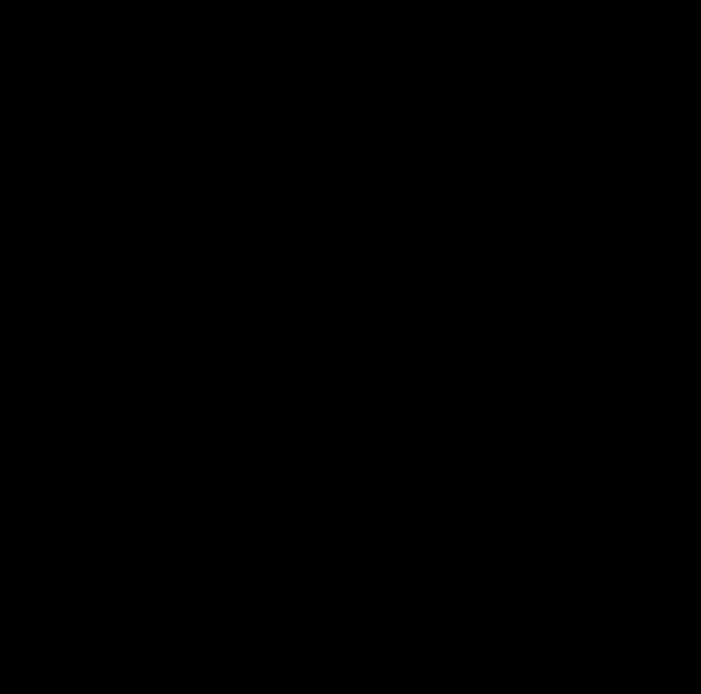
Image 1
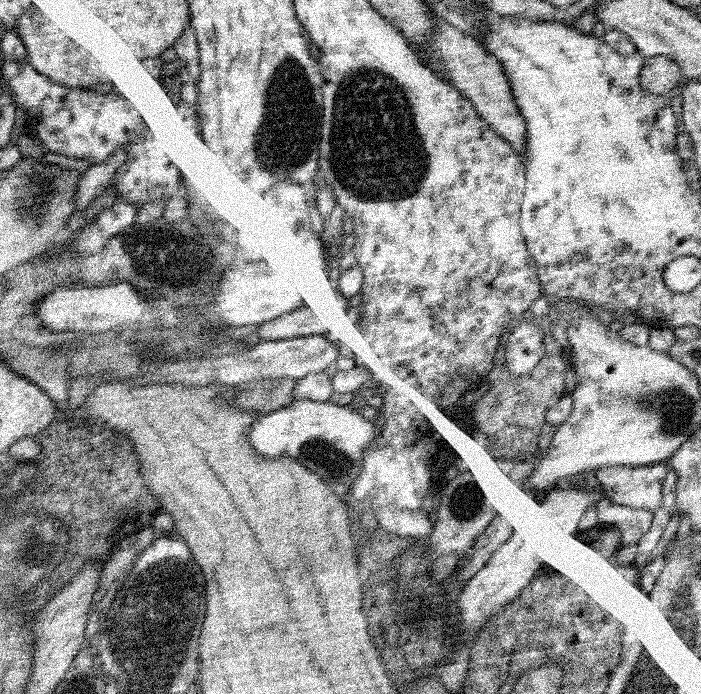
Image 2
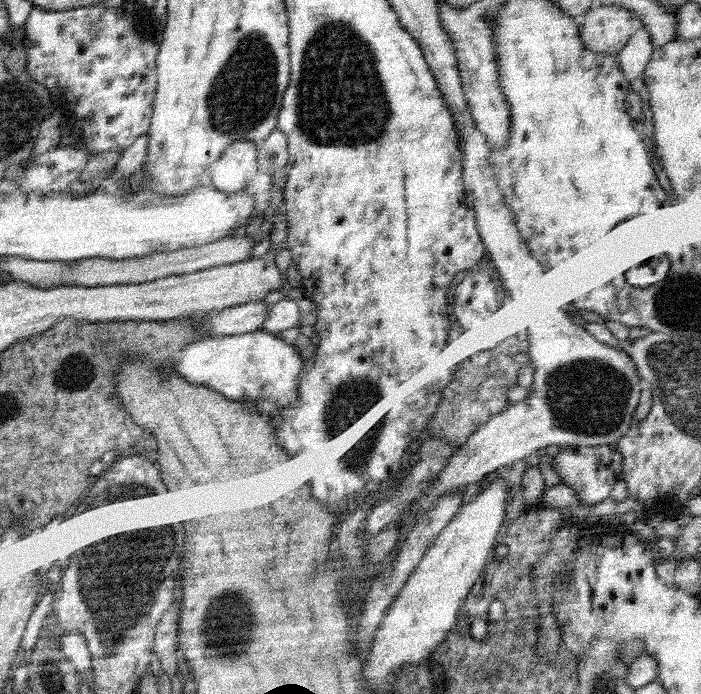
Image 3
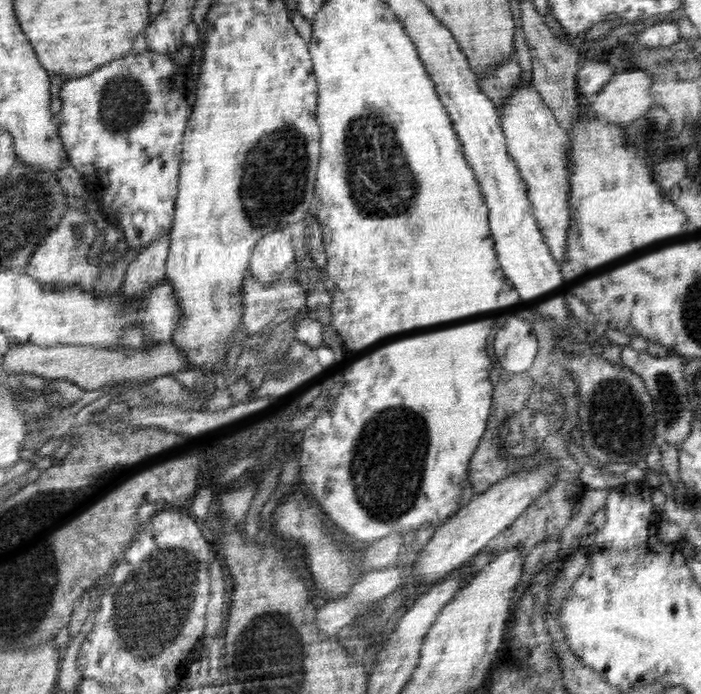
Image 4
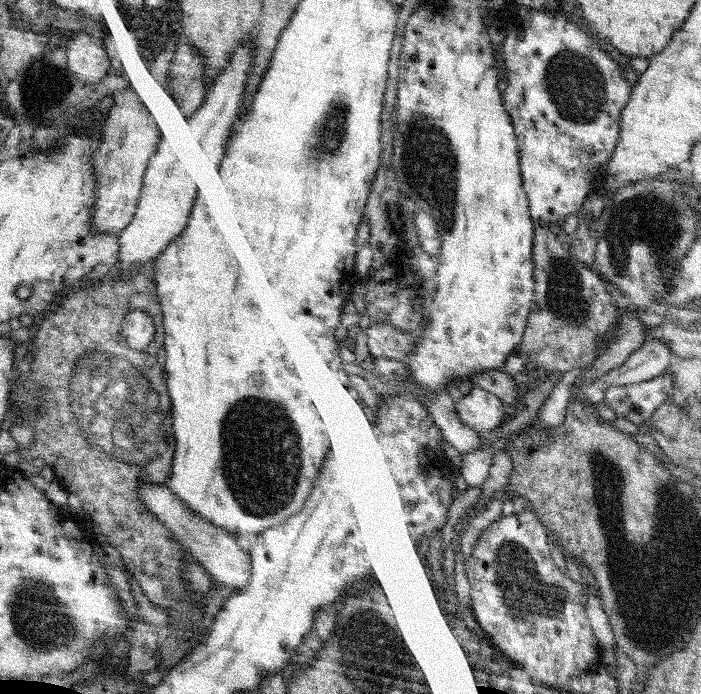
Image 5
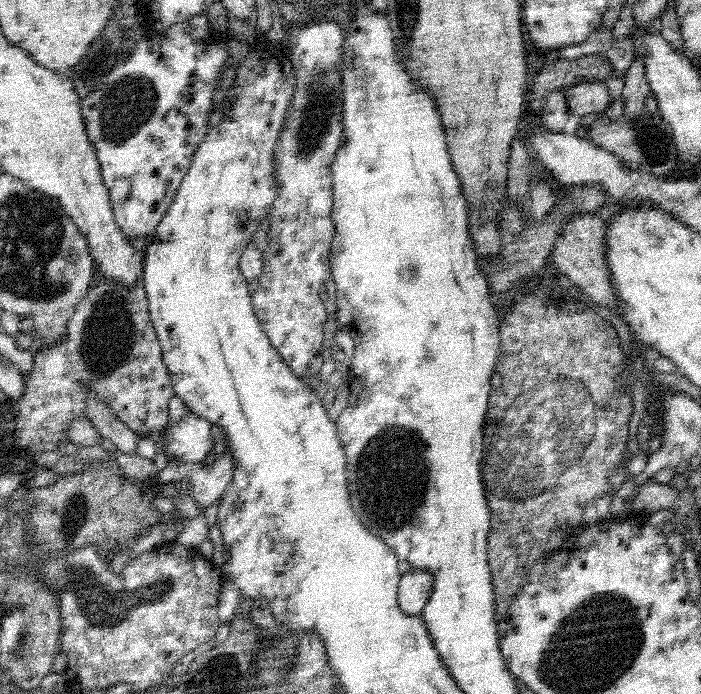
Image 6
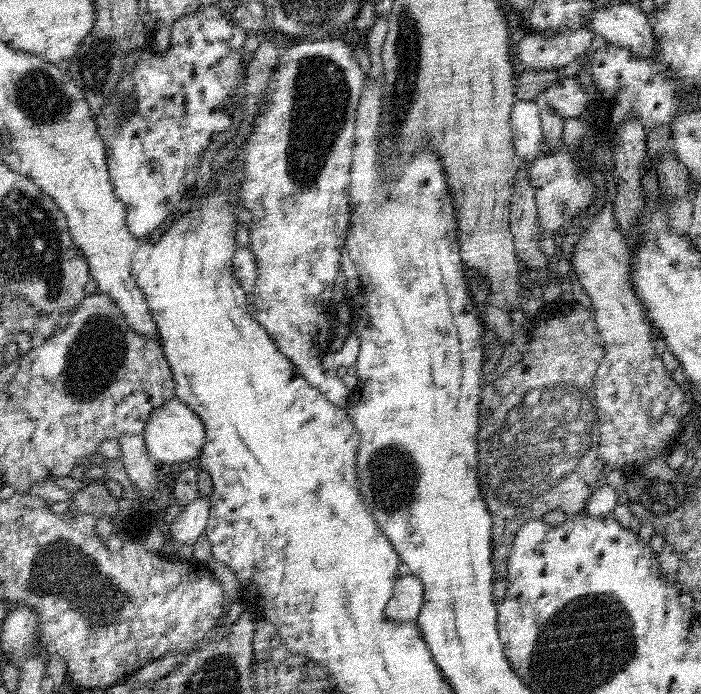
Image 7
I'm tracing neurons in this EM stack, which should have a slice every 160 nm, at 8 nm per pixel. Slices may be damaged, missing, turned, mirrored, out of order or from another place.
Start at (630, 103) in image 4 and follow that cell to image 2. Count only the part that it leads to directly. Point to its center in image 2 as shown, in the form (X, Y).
(657, 76)

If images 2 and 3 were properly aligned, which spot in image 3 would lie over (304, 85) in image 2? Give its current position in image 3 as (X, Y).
(269, 31)

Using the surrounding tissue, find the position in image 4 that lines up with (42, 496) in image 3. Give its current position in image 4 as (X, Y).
(86, 556)

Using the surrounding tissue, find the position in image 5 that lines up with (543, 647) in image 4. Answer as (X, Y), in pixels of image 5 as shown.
(98, 625)

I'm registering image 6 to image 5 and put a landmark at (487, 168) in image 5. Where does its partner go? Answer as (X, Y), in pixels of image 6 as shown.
(203, 188)

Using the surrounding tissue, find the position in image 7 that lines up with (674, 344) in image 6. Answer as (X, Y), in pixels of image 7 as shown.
(674, 344)

